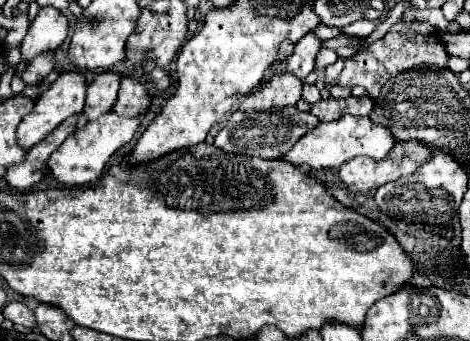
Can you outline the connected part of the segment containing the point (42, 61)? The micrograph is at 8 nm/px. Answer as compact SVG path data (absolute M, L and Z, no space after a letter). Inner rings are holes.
M47 51L34 58L27 66L22 78L26 84L38 84L42 78L45 78L56 64L55 52Z

